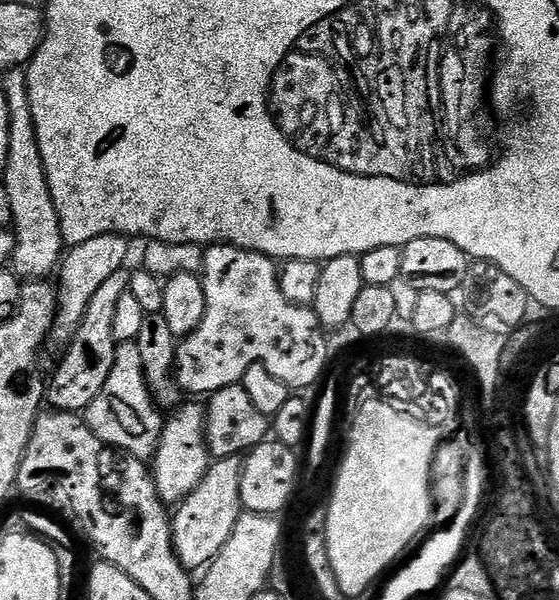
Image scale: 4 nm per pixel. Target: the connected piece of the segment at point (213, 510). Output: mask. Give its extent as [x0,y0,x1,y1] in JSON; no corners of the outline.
[171,457,244,571]

